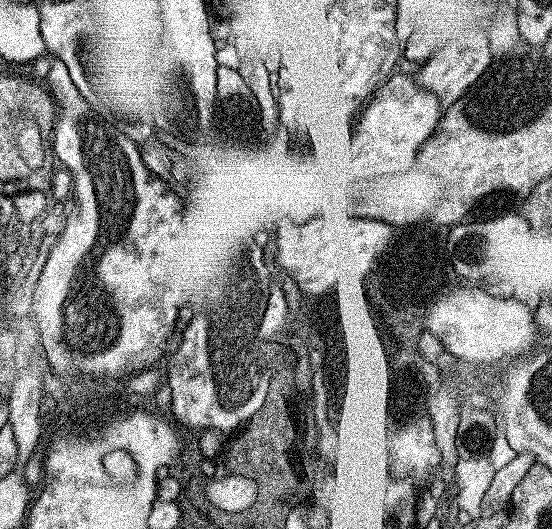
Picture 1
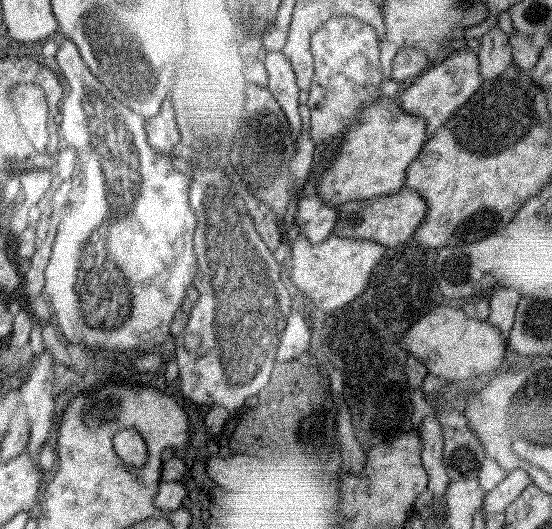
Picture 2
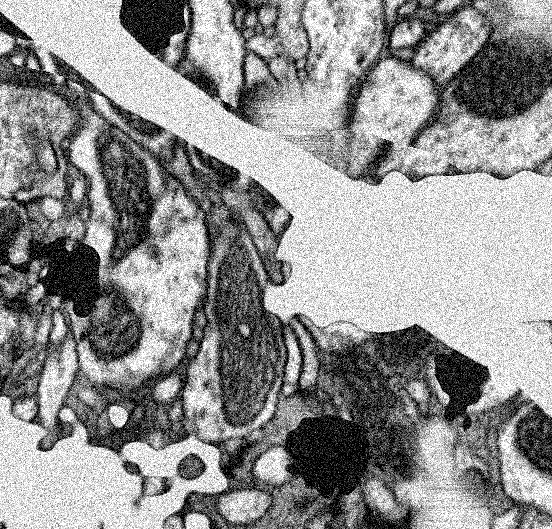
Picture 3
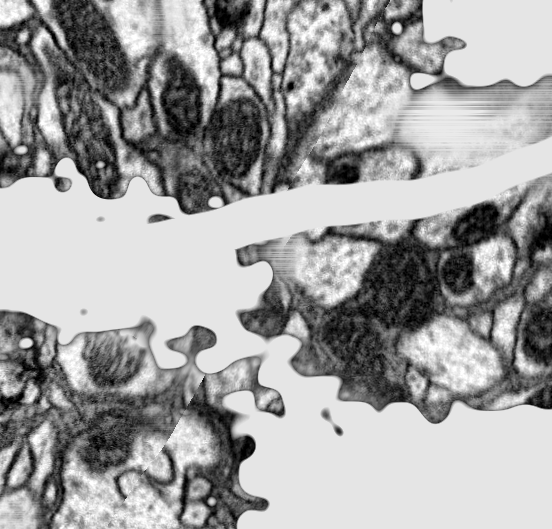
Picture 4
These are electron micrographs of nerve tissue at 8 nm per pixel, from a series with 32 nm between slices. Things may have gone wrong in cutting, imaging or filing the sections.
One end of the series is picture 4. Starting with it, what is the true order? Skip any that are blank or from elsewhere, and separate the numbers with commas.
4, 2, 1, 3

